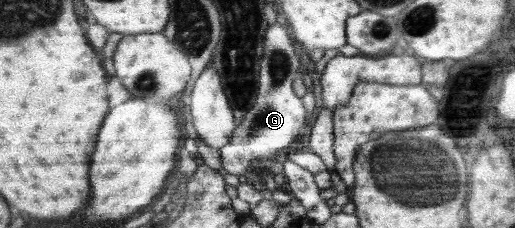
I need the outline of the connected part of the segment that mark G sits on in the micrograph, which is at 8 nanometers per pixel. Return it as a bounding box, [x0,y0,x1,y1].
[220,22,306,175]

